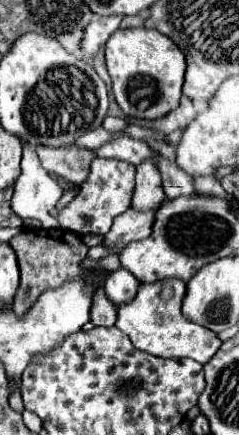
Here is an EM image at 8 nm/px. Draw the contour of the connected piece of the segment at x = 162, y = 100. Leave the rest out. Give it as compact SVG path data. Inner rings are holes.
M145 27L119 29L109 37L109 41L105 45L105 61L107 61L109 75L111 75L113 97L115 97L117 105L123 111L125 117L161 119L161 117L165 117L167 113L171 113L173 109L179 107L187 63L185 63L183 51L169 37L165 37L163 33L159 33L155 29L145 29Z

